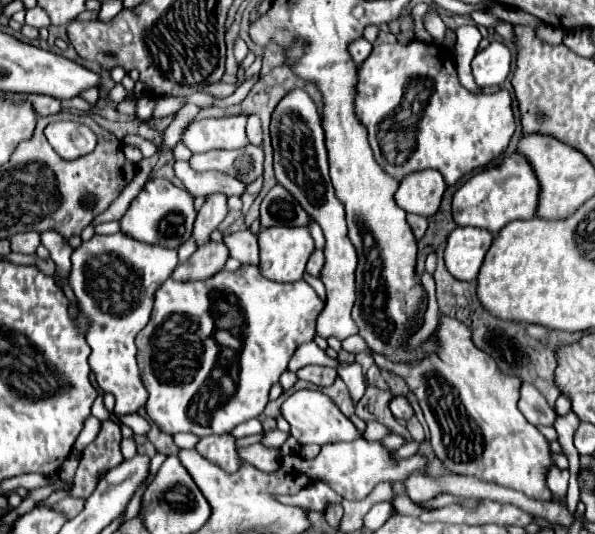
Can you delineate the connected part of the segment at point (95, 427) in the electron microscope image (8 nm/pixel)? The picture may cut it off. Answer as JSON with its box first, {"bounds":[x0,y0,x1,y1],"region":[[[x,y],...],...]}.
{"bounds":[73,416,101,453],"region":[[[94,416],[88,417],[73,446],[73,452],[81,453],[98,435],[101,422]]]}

